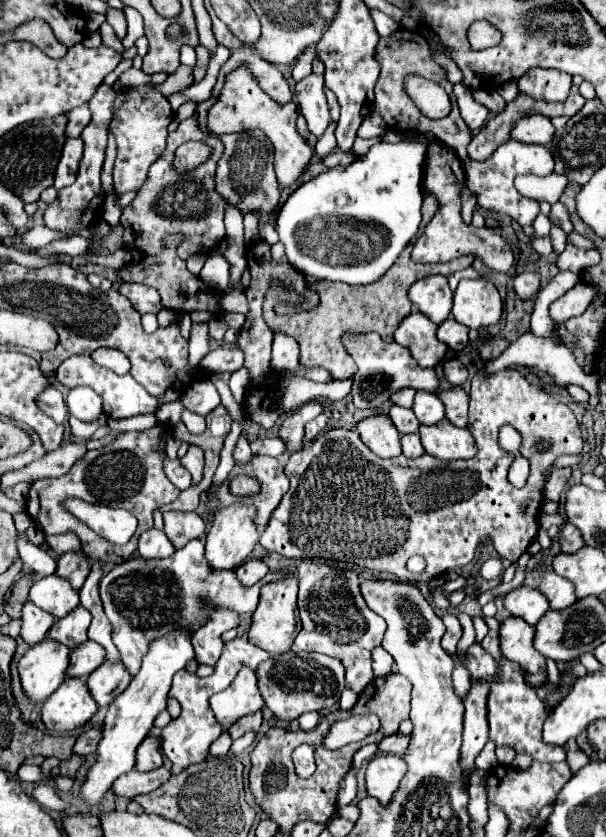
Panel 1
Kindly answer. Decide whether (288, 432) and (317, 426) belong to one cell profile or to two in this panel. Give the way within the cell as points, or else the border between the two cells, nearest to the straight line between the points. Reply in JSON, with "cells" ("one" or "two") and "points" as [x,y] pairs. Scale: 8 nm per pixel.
{"cells":"two","points":[[304,442],[305,425],[310,420],[313,420],[314,418],[317,418],[319,415],[323,415],[326,413]]}

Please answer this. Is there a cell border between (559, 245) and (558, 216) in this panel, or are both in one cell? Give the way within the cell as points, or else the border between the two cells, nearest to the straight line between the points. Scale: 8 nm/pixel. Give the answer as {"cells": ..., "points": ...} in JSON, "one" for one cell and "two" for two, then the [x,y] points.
{"cells":"two","points":[[553,227],[561,228],[567,235]]}

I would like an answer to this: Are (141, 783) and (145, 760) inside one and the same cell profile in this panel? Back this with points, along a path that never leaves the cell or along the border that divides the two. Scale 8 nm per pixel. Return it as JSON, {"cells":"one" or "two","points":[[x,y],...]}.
{"cells":"two","points":[[135,769],[138,770],[138,772],[146,773],[151,772],[156,768],[163,767]]}

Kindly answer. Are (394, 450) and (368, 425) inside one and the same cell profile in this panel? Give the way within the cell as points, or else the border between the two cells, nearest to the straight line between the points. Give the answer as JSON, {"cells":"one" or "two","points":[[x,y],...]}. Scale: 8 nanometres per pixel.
{"cells":"one","points":[[394,444]]}

